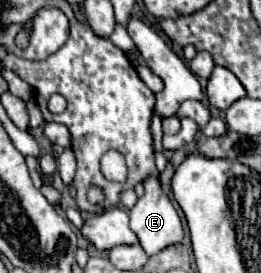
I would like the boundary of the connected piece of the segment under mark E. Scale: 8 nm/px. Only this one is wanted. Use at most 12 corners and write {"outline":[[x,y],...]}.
{"outline":[[159,177],[145,179],[129,227],[147,255],[183,241]]}

